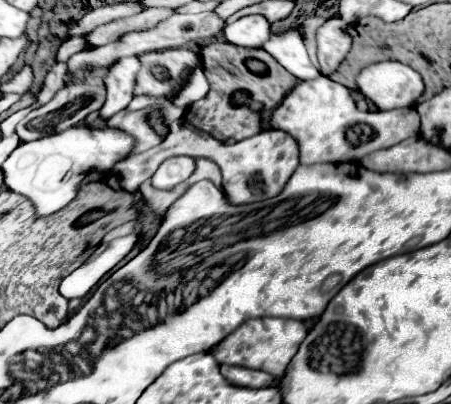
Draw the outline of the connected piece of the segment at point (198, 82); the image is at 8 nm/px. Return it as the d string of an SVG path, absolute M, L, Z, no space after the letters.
M195 68L189 78L187 78L187 84L183 84L183 88L179 90L179 94L173 98L173 104L177 106L189 106L193 100L199 100L203 98L203 94L207 94L209 90L209 84L203 76L203 70L201 68Z

